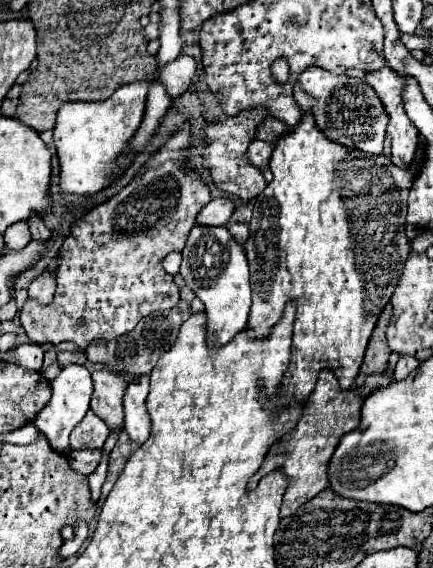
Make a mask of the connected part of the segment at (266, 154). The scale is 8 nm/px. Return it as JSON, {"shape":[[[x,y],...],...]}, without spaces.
{"shape":[[[254,139],[254,141],[250,143],[248,153],[246,153],[246,155],[248,155],[248,161],[250,161],[256,169],[262,171],[262,175],[264,175],[266,181],[270,181],[270,177],[272,177],[272,173],[268,173],[270,153],[272,153],[272,145],[266,143],[266,141],[258,141],[258,139]]]}

